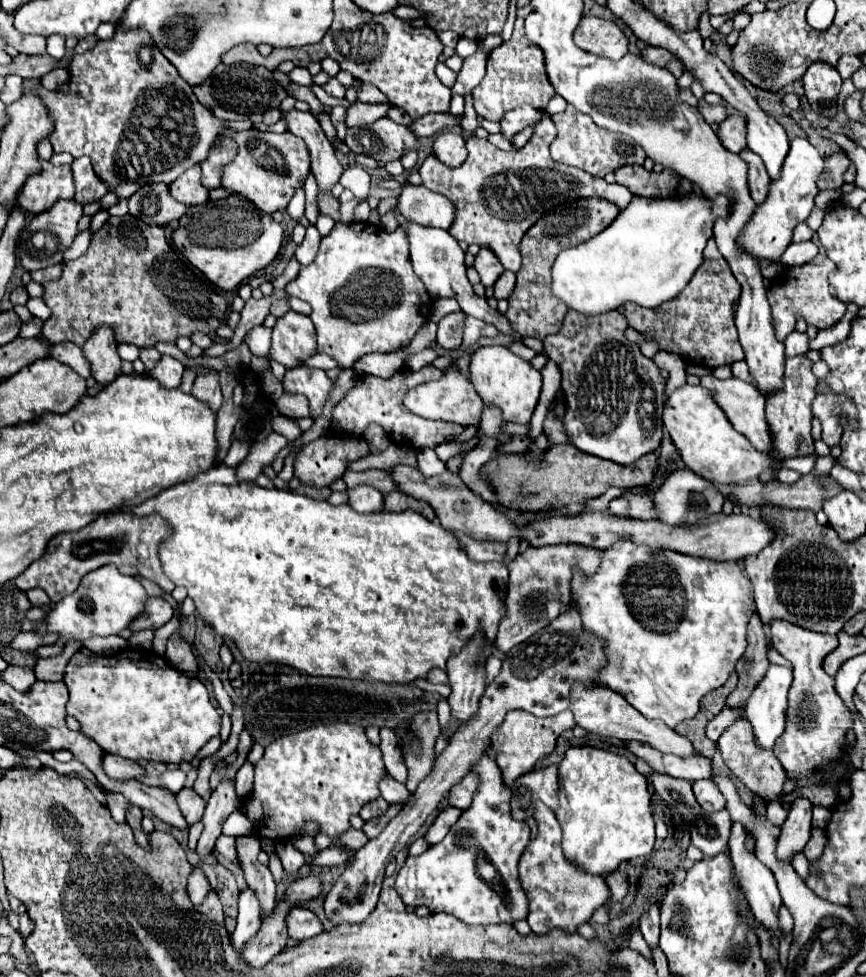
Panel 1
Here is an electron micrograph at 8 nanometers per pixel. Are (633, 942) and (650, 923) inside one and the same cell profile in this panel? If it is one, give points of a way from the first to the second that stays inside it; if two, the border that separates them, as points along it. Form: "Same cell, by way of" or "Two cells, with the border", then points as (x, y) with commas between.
Two cells, with the border (639, 930), (640, 933), (642, 933), (644, 941), (646, 941), (648, 947), (653, 952)

